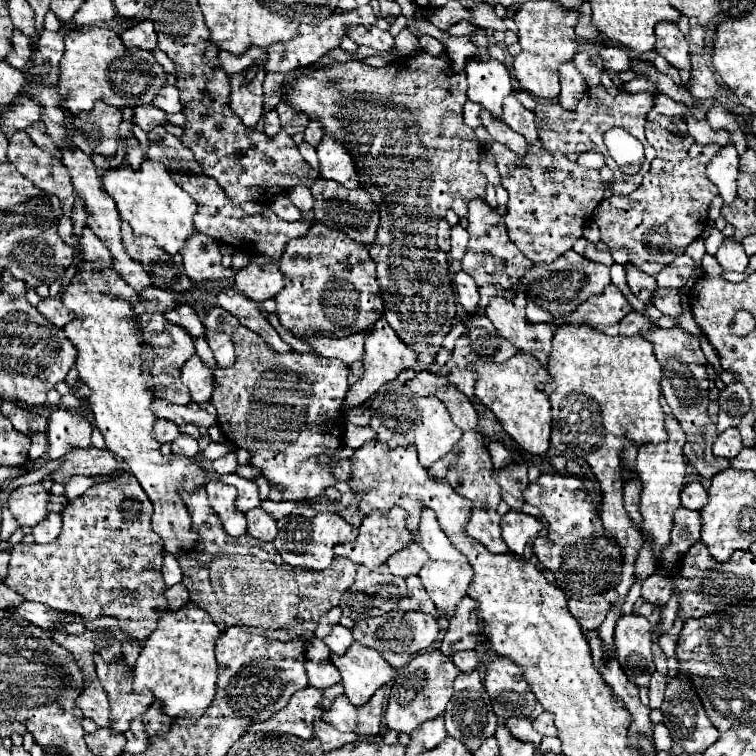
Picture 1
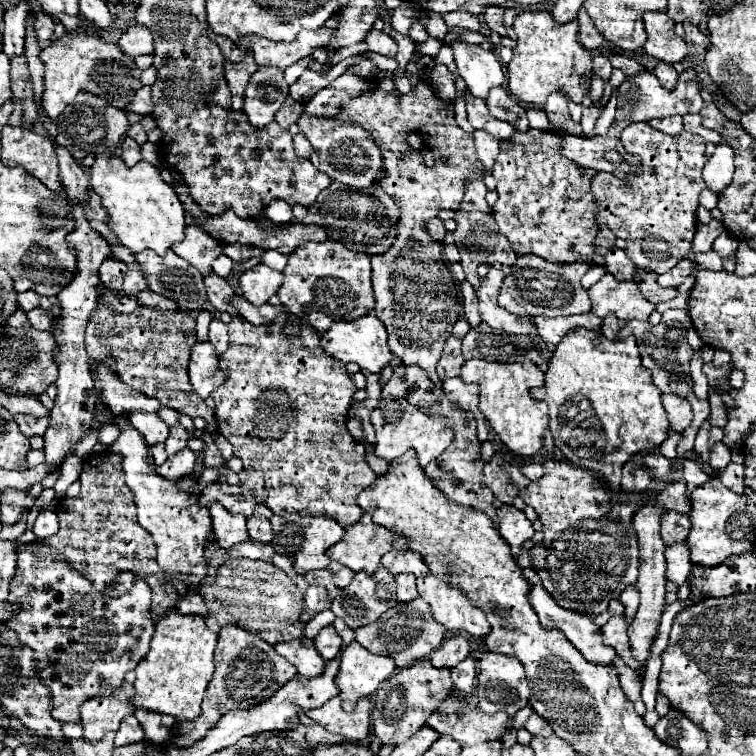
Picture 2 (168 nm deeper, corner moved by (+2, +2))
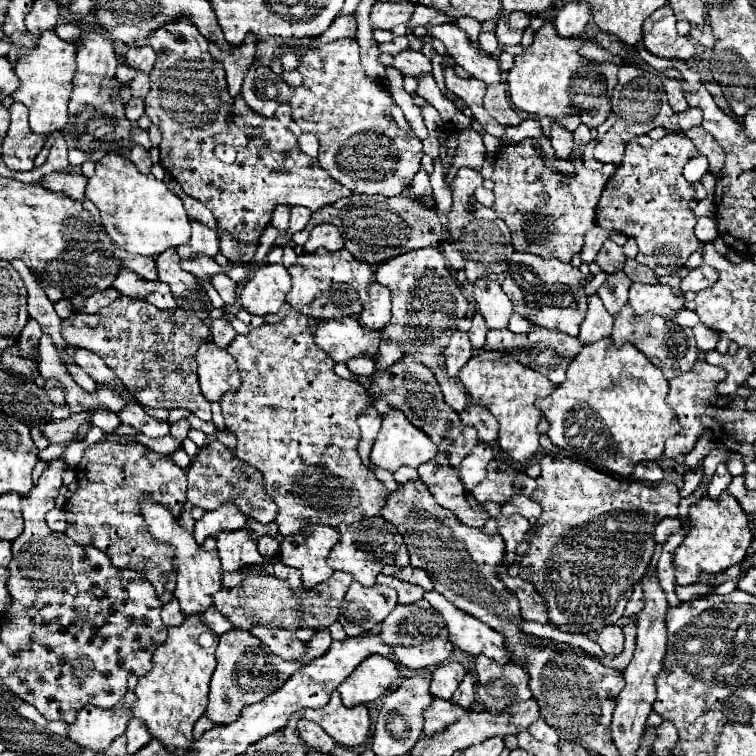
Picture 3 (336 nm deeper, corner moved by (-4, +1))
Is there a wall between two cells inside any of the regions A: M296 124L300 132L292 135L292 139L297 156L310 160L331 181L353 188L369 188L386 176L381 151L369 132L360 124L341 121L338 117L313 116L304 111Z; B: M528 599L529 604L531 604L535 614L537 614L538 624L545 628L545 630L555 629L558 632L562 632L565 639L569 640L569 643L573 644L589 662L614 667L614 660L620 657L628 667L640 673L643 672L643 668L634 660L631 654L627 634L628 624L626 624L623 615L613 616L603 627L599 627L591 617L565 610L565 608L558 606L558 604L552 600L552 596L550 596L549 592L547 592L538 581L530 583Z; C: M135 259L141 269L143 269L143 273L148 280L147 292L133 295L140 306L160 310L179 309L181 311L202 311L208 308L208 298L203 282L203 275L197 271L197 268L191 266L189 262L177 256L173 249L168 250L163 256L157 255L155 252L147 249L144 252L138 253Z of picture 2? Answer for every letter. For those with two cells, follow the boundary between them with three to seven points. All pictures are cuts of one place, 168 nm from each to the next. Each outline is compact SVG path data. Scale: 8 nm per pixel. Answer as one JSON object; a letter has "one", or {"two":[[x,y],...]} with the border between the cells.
{"A":{"two":[[300,132],[311,147],[308,158]]},"B":{"two":[[601,627],[601,642],[605,646],[609,646],[618,656]]},"C":{"two":[[147,292],[152,290],[161,293],[178,308]]}}

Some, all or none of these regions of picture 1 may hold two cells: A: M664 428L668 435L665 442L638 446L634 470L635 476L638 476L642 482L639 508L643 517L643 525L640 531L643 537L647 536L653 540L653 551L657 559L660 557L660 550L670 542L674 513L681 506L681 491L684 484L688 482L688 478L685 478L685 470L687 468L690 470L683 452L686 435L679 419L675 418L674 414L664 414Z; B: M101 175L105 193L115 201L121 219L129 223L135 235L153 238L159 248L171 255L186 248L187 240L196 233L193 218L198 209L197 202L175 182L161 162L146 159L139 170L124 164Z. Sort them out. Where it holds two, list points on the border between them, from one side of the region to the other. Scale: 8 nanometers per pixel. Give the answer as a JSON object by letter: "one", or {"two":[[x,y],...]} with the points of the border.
{"A":"one","B":"one"}

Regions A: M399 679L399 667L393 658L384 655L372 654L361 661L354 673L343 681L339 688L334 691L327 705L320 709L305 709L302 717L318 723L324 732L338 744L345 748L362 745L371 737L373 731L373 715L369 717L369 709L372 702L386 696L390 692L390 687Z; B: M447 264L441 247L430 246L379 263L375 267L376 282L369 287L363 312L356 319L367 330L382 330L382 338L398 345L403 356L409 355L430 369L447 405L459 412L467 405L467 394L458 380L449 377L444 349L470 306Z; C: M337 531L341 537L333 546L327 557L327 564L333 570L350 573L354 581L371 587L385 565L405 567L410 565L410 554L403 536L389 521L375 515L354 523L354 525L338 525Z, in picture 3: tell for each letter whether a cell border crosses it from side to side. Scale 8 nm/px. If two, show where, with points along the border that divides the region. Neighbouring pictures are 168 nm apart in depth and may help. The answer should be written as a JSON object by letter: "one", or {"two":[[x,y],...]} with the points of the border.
{"A":{"two":[[337,690],[341,701],[346,706],[349,707],[361,703],[370,705]]},"B":{"two":[[376,282],[378,281],[388,289],[391,298],[390,317],[382,330]]},"C":"one"}

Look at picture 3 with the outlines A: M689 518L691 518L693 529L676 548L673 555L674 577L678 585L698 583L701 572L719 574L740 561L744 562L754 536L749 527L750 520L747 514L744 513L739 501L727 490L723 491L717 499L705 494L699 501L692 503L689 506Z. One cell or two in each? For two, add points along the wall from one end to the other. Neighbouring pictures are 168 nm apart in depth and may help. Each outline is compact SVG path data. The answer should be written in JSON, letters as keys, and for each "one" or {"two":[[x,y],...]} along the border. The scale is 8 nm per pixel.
{"A":"one"}

